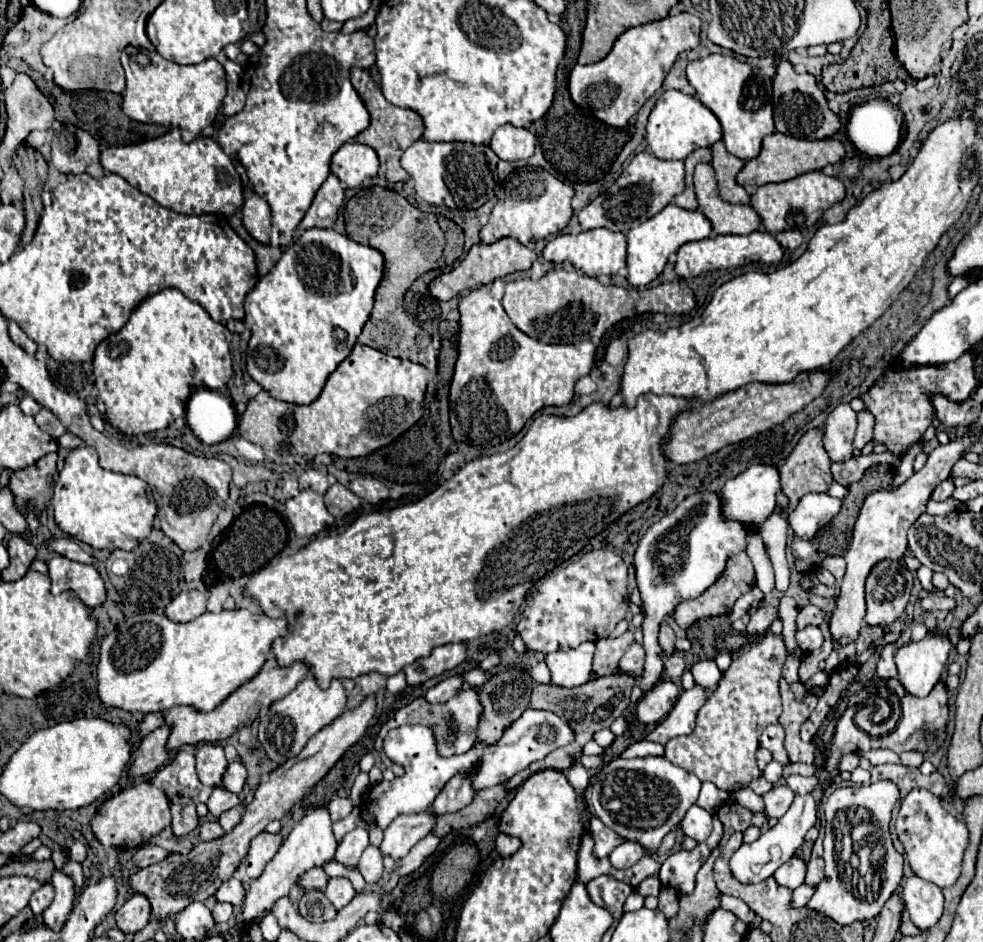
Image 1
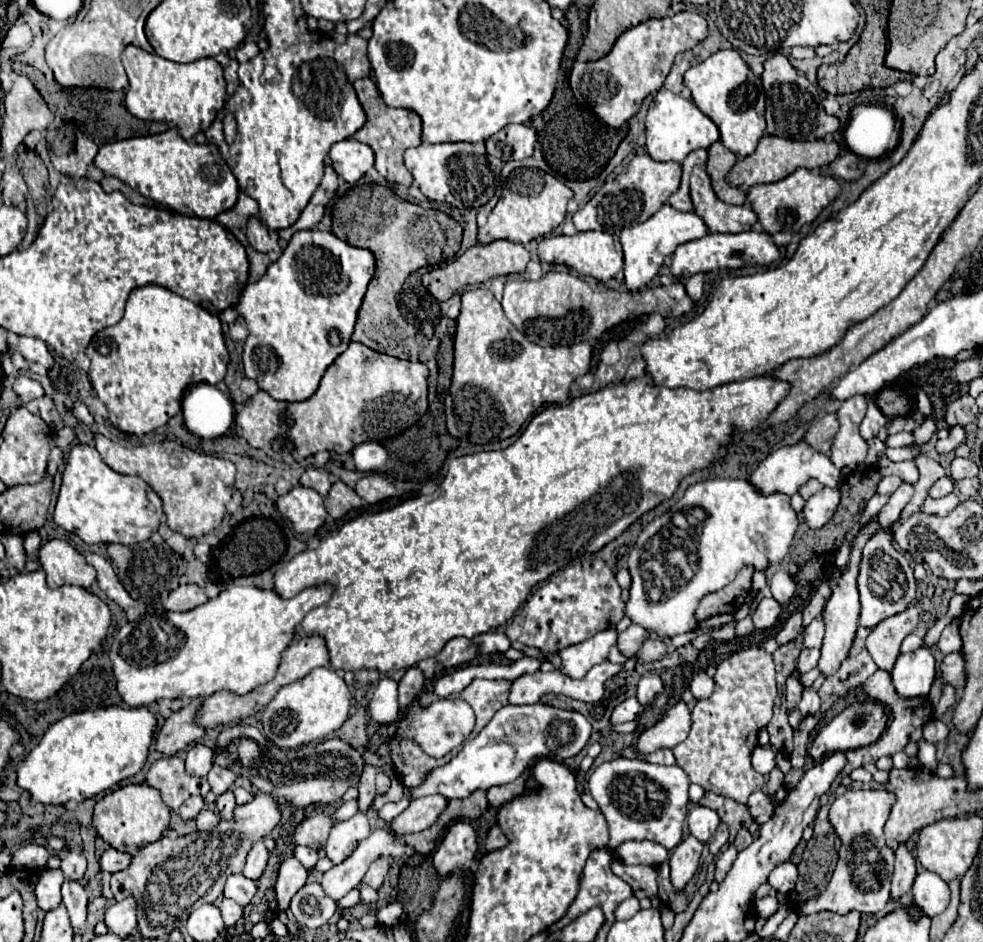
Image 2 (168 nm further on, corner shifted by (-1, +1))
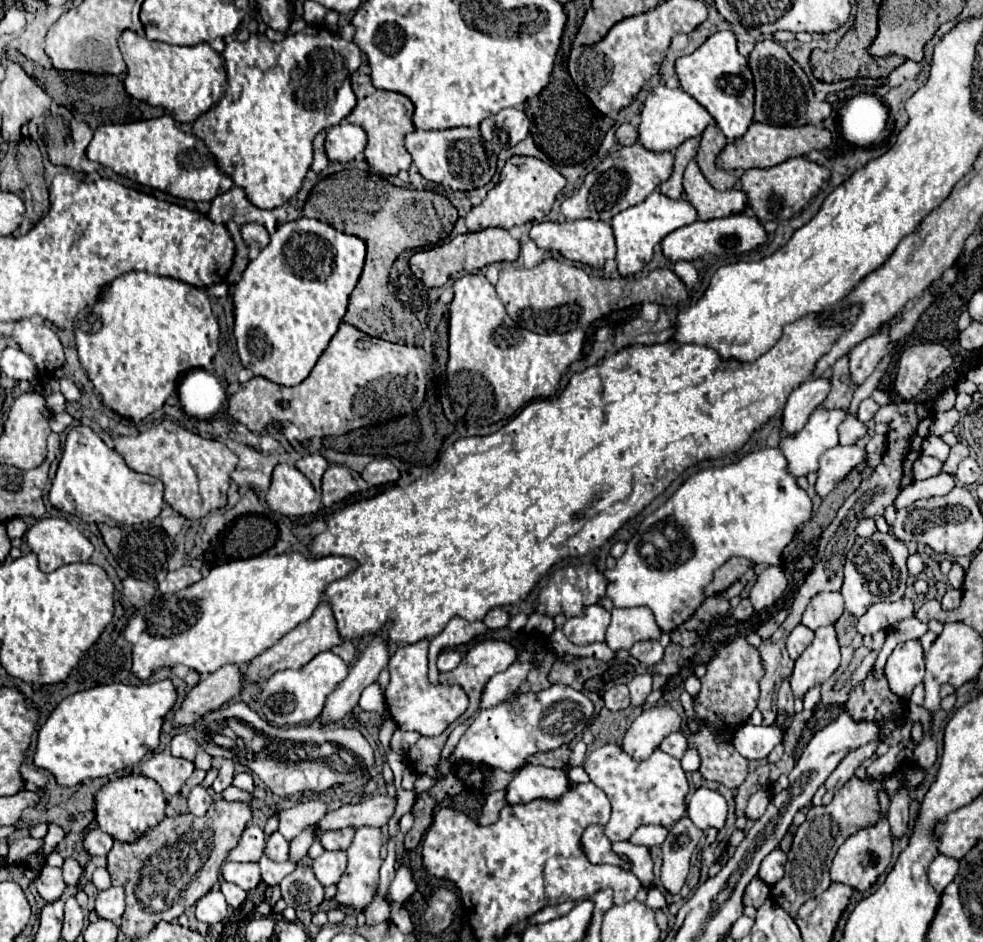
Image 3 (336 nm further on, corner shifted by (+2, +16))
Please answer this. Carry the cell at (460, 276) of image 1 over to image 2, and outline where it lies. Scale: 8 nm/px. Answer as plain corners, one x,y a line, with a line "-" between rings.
493,241
489,245
475,245
469,247
461,257
457,257
453,263
445,265
445,267
437,267
431,269
429,273
423,275
423,285
427,287
427,291
437,299
437,301
447,301
453,297
453,293
463,291
469,285
477,285
483,281
489,281
493,277
499,275
509,275
509,273
523,273
527,263
529,263
531,255
529,251
513,241

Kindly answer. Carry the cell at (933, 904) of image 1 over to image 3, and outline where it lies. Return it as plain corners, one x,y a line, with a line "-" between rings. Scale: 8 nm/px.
938,854
930,864
928,878
930,878
930,884
936,888
936,892
942,892
954,880
956,872
958,872
958,860

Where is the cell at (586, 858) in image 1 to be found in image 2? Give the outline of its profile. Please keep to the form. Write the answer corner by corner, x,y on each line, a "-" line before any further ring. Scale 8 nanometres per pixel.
619,859
611,861
611,869
617,877
627,881
637,899
653,897
657,893
657,869
645,865
625,865

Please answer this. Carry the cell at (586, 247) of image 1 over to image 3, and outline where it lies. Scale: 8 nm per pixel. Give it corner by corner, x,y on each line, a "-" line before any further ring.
566,220
562,224
558,222
534,222
530,228
530,238
544,250
560,252
564,258
572,262
588,264
590,268
602,270
606,260
612,260
616,256
616,242
612,234
612,226
602,220

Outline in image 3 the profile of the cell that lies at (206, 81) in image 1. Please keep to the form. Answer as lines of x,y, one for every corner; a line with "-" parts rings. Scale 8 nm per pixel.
126,30
121,34
118,46
128,66
124,80
126,92
150,106
166,108
178,122
194,122
200,114
218,104
228,88
224,62
208,44
172,46
152,42

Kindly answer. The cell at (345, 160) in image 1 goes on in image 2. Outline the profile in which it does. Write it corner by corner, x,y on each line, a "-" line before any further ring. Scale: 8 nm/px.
351,139
339,141
329,151
333,169
341,175
347,183
355,185
371,167
373,167
373,151
365,143

